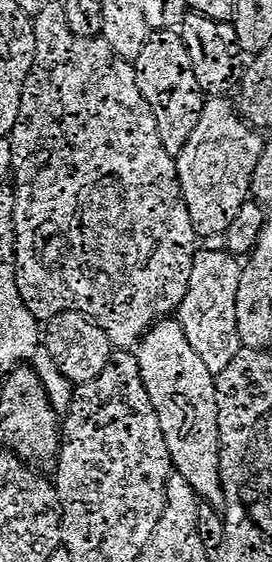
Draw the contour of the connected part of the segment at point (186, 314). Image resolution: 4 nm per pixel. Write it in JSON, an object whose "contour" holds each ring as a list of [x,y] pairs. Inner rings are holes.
{"contour":[[[201,250],[194,261],[190,289],[178,312],[178,322],[184,328],[194,353],[202,357],[206,369],[210,369],[216,377],[220,377],[220,374],[235,361],[236,354],[242,351],[238,333],[242,267],[236,263],[239,263],[237,256],[227,250]]]}

